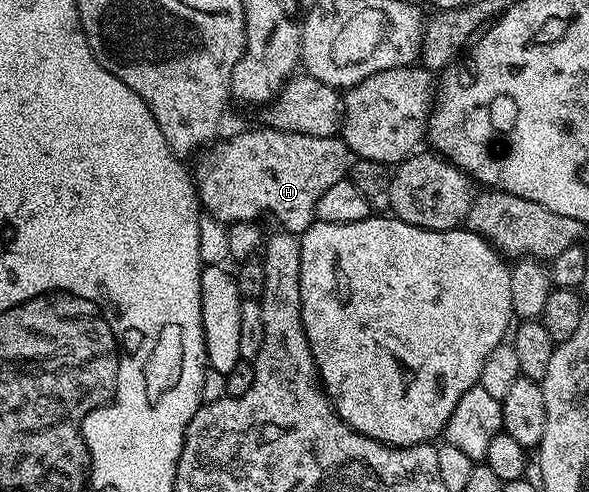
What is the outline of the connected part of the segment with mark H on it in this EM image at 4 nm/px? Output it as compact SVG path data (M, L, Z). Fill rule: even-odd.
M263 129L244 130L225 142L217 141L195 159L194 181L200 205L211 217L225 224L256 222L263 214L273 214L280 221L281 231L299 236L317 221L316 205L322 198L322 192L326 192L326 188L331 188L333 184L338 184L338 180L349 173L350 151L340 136L292 134L288 130Z

